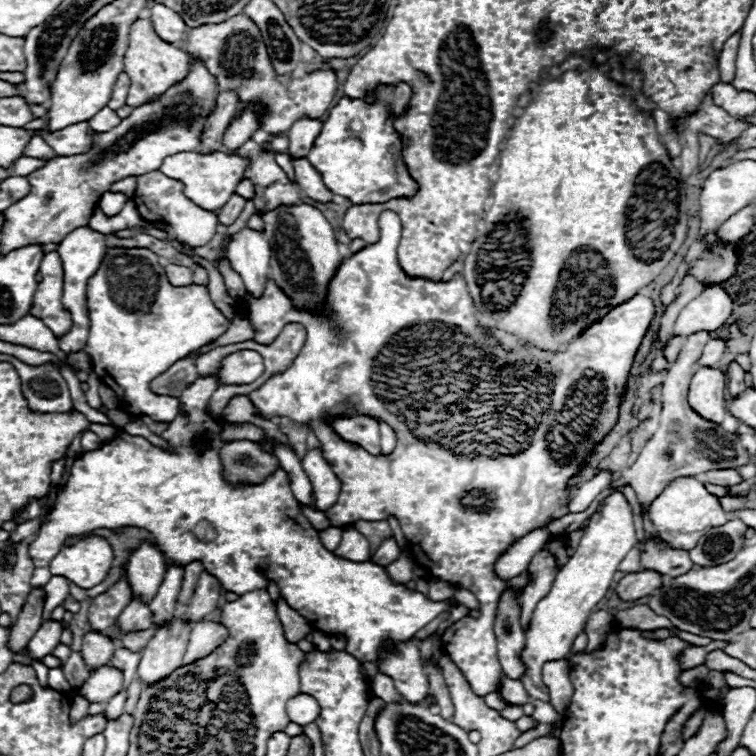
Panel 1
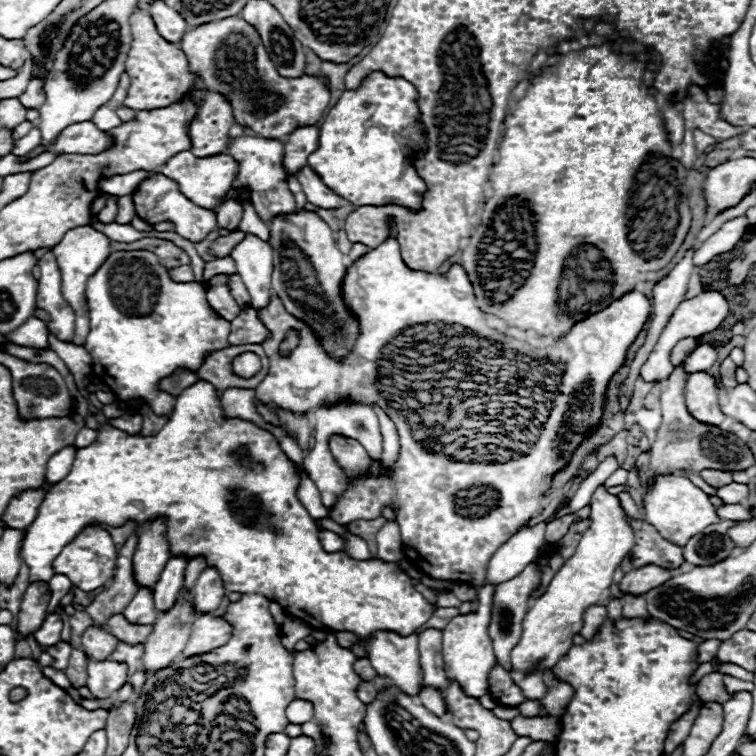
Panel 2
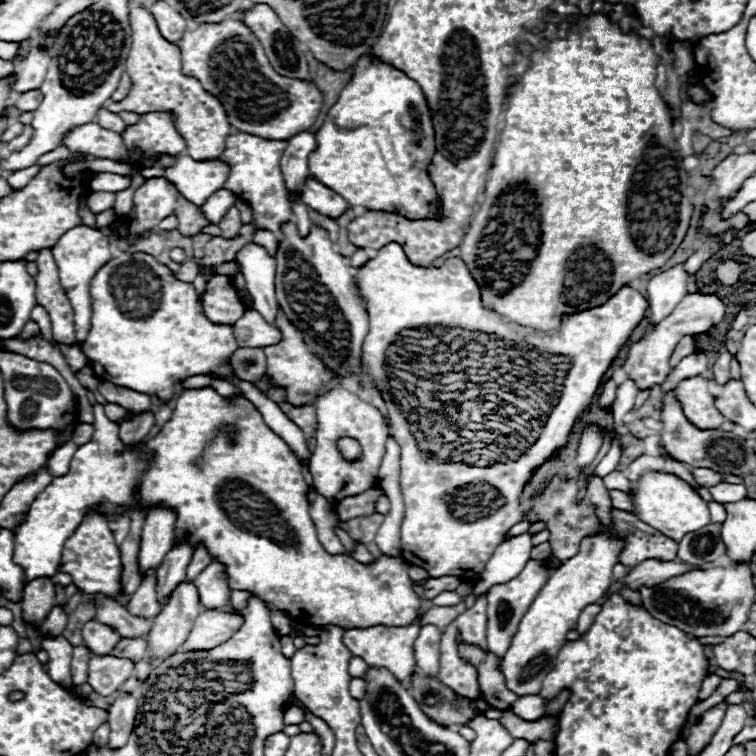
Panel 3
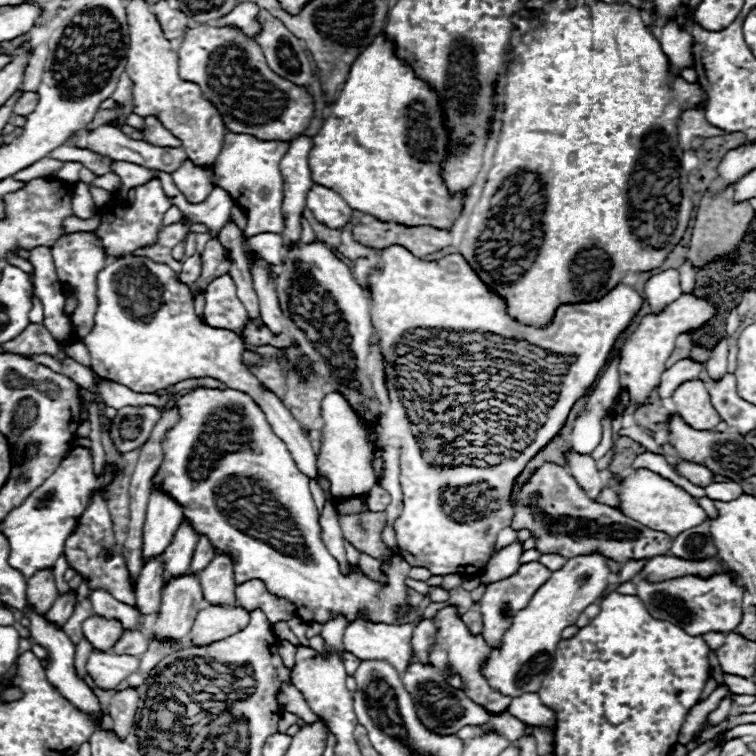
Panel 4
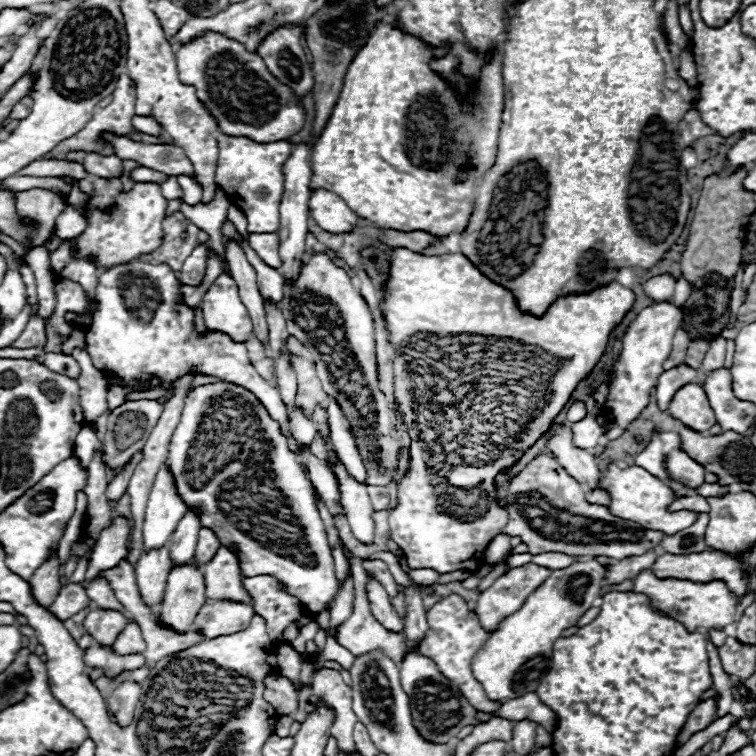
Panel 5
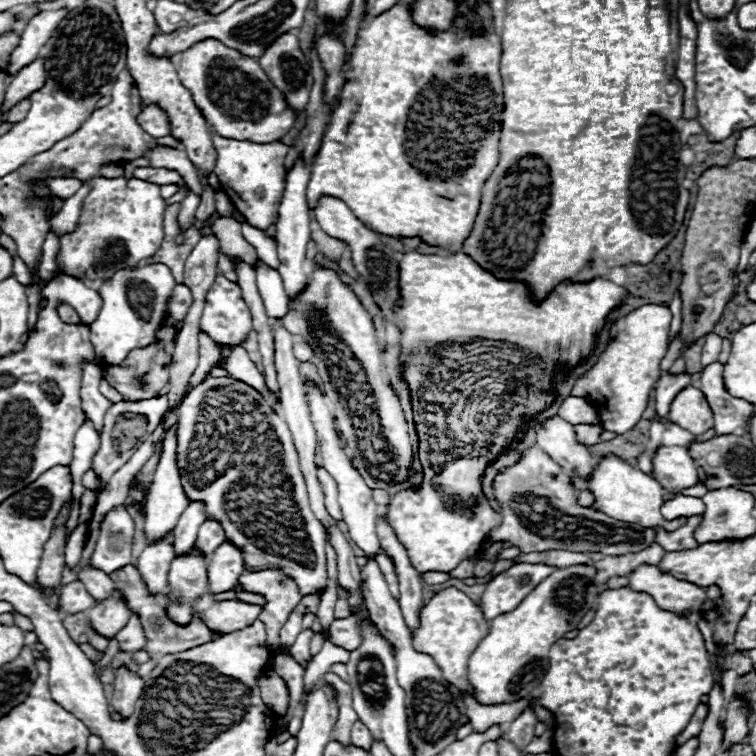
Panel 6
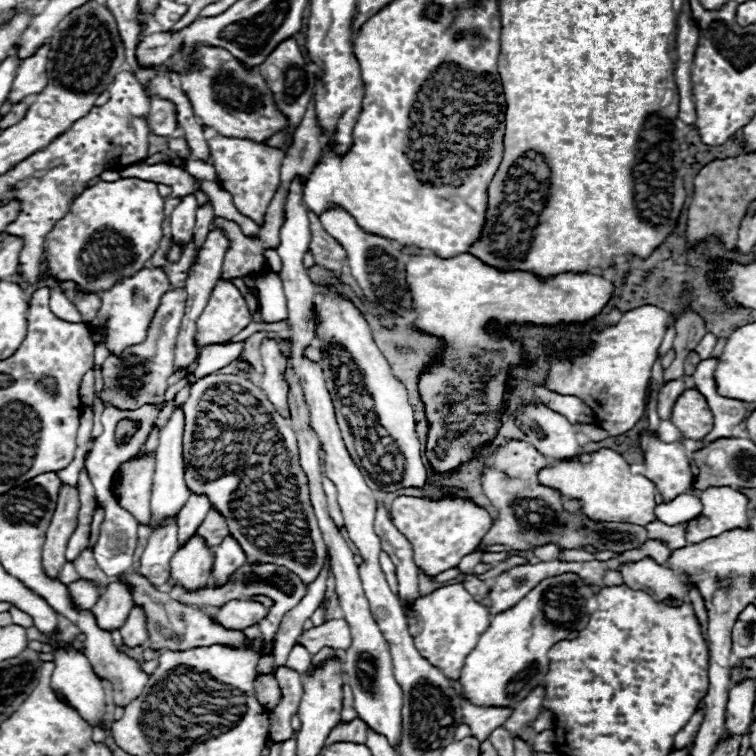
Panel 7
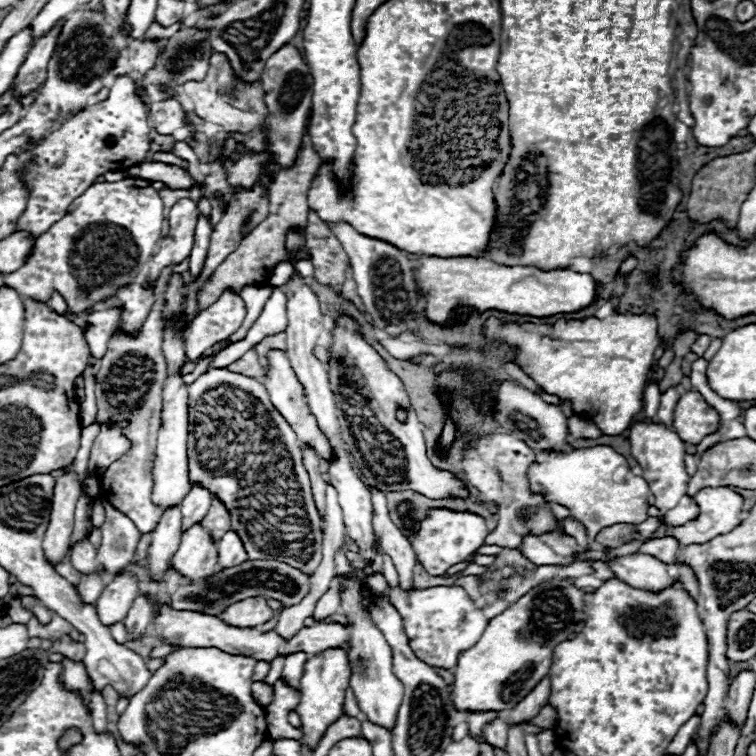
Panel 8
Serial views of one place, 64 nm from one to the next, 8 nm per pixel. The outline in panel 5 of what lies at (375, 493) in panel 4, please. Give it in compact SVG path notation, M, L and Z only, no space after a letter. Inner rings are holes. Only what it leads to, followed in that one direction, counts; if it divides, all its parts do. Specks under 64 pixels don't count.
M368 485L368 494L375 511L380 511L388 508L390 497L386 487Z

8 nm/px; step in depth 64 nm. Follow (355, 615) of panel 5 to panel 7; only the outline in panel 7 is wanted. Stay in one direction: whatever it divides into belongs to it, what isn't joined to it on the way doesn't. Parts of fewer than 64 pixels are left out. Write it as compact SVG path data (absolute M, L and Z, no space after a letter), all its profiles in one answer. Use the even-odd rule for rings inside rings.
M330 620L320 626L314 626L310 630L304 630L296 644L302 644L312 656L320 652L322 648L334 648L334 650L346 650L352 642L350 628L346 620Z

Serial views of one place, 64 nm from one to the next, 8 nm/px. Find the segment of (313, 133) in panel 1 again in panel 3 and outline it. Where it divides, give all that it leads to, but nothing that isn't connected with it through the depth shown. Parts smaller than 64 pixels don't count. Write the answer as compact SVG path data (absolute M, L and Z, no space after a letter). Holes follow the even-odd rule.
M308 130L288 140L288 148L280 160L280 170L284 174L284 182L286 182L286 190L290 198L294 198L296 194L302 194L306 178L310 176L308 156L314 148L316 148L316 138Z

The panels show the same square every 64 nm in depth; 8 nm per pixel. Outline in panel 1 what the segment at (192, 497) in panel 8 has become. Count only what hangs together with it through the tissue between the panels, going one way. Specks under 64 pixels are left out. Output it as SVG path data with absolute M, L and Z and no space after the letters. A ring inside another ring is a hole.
M170 564L166 568L164 580L162 580L162 584L158 588L158 594L150 602L150 608L152 608L156 624L162 624L164 620L170 620L176 614L178 592L180 592L180 586L182 586L182 576L184 576L184 566Z

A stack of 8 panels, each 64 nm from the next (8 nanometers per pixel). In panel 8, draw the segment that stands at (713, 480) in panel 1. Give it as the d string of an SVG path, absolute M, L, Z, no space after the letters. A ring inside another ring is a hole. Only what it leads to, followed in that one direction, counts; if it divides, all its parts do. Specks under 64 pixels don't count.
M634 422L630 426L630 444L632 444L632 456L642 466L642 478L650 484L654 506L662 514L666 514L680 502L680 498L686 494L688 488L690 476L686 474L686 466L684 466L686 444L678 438L674 430L656 422Z

